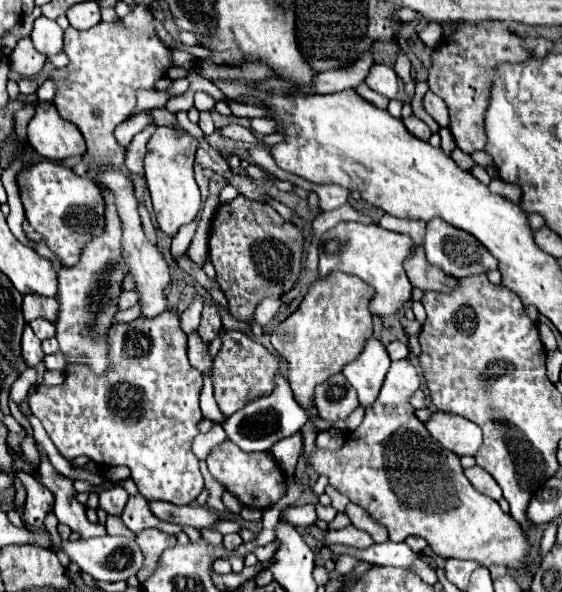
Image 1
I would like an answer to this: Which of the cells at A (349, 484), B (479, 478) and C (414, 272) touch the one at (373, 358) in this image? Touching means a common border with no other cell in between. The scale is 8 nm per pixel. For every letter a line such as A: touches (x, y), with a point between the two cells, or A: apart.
A: touches (381, 386)
B: apart
C: apart

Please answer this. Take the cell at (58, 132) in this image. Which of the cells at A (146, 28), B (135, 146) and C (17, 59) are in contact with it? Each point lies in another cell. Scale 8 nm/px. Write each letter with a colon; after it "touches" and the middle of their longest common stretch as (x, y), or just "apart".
A: touches (72, 123)
B: apart
C: apart

